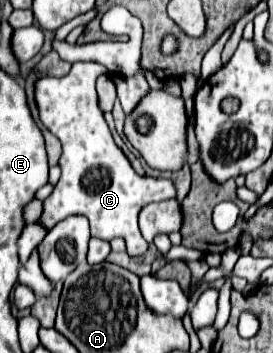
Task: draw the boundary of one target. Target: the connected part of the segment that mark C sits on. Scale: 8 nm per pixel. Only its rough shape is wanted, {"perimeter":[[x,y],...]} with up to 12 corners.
{"perimeter":[[99,63],[35,85],[41,121],[63,145],[61,179],[39,221],[85,215],[91,237],[123,237],[169,179],[135,173],[95,93]]}

